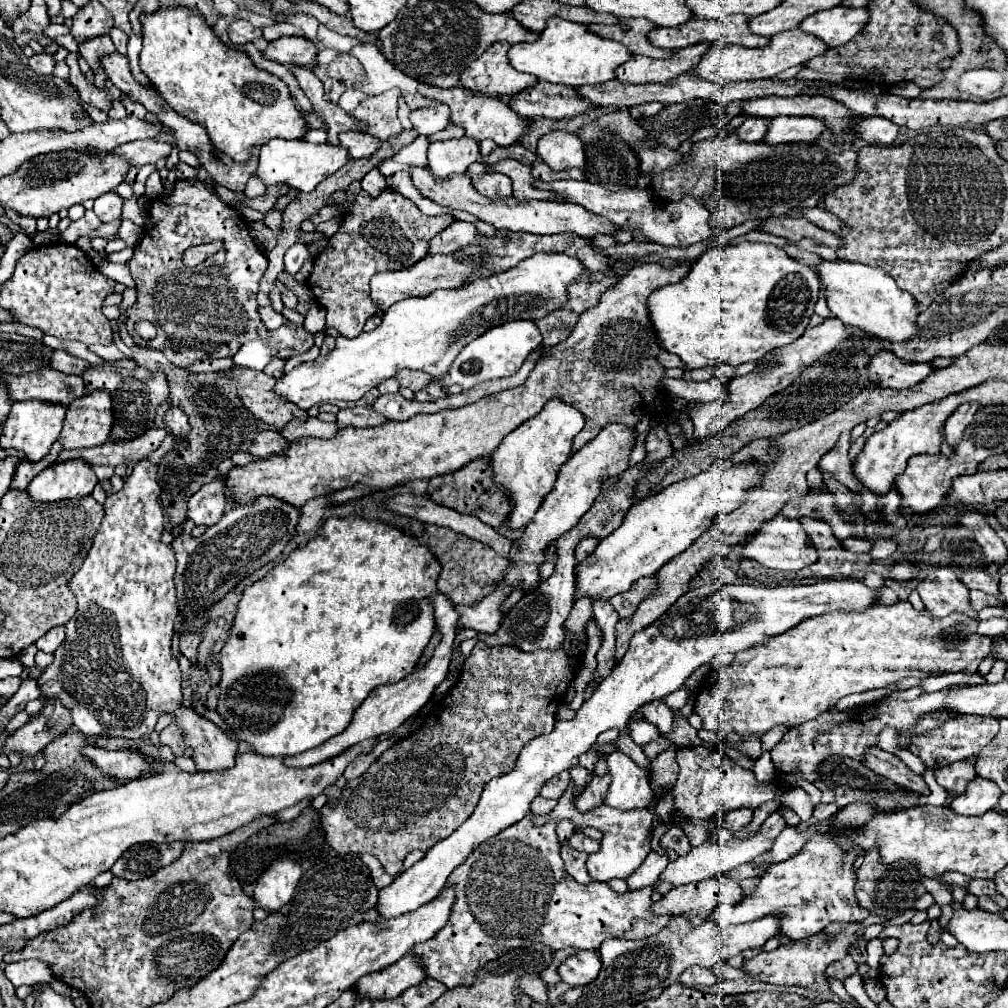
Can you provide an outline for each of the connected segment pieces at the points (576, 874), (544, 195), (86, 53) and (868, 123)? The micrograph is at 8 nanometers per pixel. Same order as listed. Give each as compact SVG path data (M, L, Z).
M567 844L561 846L561 858L565 860L565 870L569 876L573 876L579 884L591 884L593 878L589 878L589 872L587 872L587 854L585 852L579 852L579 850L573 850L569 848Z
M501 160L495 166L489 166L491 172L503 172L513 180L513 196L519 200L557 200L557 194L547 190L537 190L537 178L531 174L531 166L525 166L517 160Z
M99 36L89 40L89 42L81 42L79 50L81 50L81 56L89 62L89 66L91 66L93 72L105 74L105 70L101 66L101 58L113 54L115 46L113 46L113 42L111 42L109 36Z
M881 116L865 118L855 130L865 142L875 146L891 146L899 136L899 126Z

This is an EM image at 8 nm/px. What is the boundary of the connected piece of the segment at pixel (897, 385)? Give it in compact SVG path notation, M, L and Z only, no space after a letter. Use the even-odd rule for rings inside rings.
M879 350L869 358L867 374L869 382L877 382L877 378L881 378L881 388L905 390L925 380L931 374L931 368L927 362L897 362L891 350Z

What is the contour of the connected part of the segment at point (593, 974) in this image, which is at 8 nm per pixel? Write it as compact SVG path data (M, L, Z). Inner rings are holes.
M581 950L575 956L569 956L557 968L561 980L571 986L587 986L597 978L599 970L601 970L601 958L591 950Z

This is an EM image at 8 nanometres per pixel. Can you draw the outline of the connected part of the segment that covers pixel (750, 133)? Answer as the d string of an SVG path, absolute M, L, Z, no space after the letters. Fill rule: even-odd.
M749 118L745 120L745 124L741 124L735 134L743 140L743 142L759 142L767 132L767 124L761 118Z

